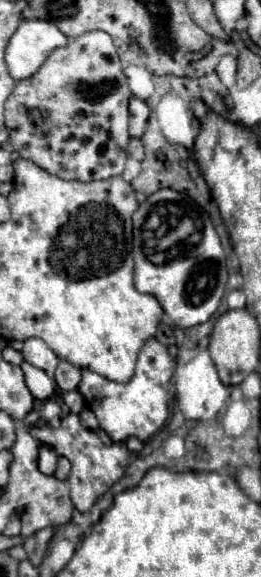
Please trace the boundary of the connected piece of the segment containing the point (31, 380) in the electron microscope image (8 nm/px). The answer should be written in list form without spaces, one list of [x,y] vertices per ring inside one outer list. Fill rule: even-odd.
[[[23,362],[21,368],[23,368],[23,374],[25,374],[27,388],[31,390],[31,394],[33,394],[37,400],[47,400],[47,398],[55,392],[55,382],[53,382],[53,378],[49,378],[45,372],[41,372],[39,368],[31,366],[29,362]]]

